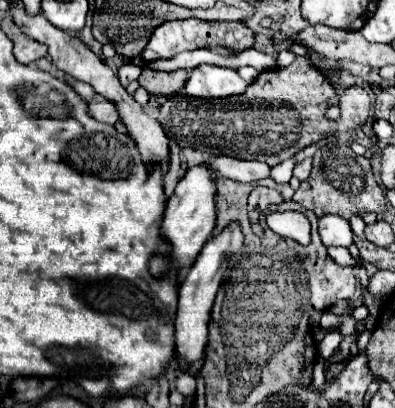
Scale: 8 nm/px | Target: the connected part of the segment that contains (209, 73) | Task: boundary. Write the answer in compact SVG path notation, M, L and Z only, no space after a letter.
M200 64L192 70L184 92L194 98L226 98L246 92L248 84L232 68Z

